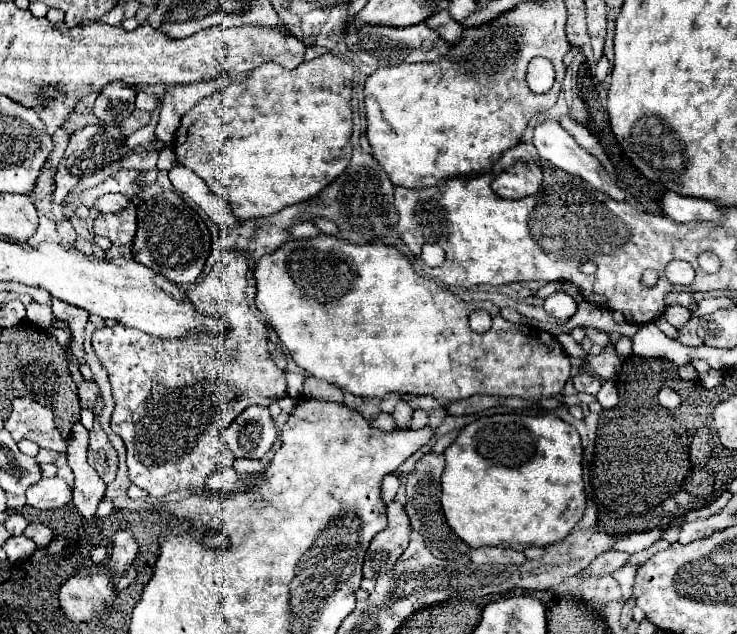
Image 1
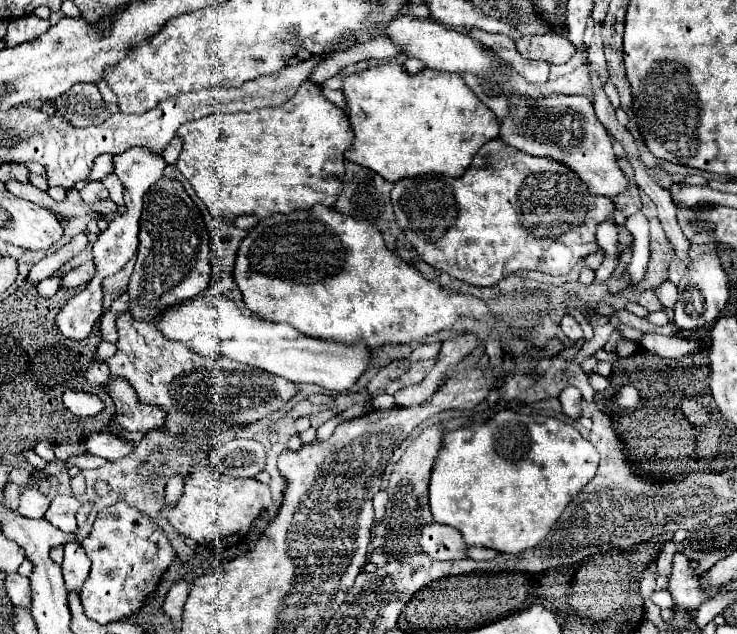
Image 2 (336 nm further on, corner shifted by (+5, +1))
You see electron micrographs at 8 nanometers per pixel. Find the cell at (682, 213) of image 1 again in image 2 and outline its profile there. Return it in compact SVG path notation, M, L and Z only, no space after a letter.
M549 95L549 97L511 97L509 113L499 121L499 137L519 151L535 157L551 157L583 179L593 195L615 197L627 189L627 177L619 169L611 149L611 137L597 119L591 97Z

